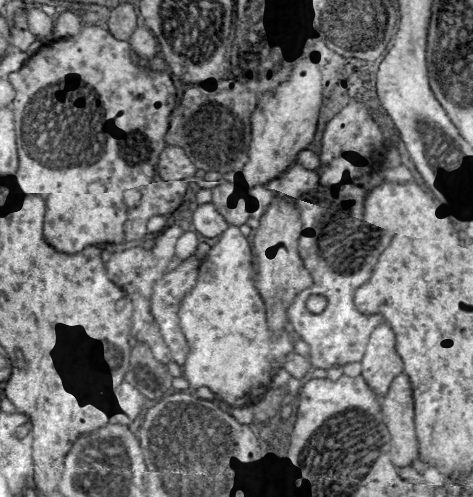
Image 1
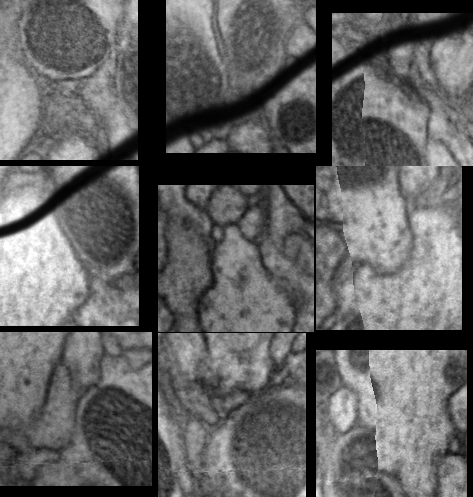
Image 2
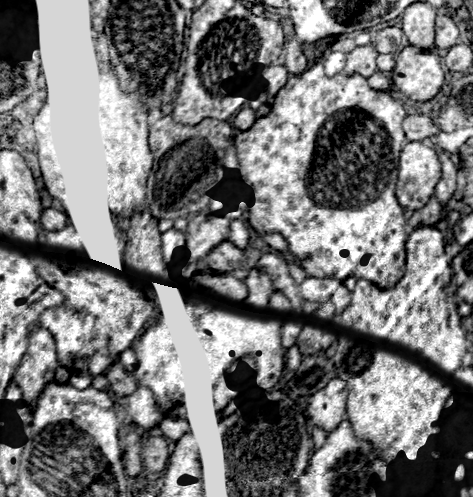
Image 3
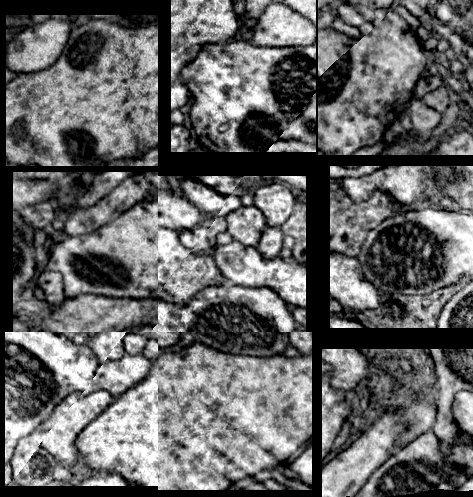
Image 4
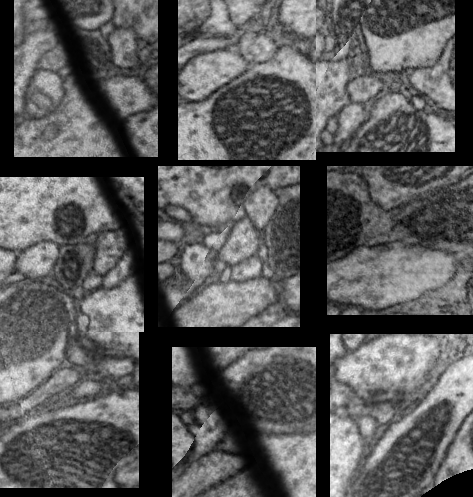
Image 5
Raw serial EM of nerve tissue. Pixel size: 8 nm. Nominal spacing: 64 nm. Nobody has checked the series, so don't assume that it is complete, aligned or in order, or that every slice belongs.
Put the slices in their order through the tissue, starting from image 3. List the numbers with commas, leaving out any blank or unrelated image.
3, 5, 1, 2, 4

